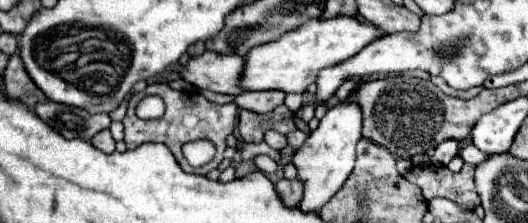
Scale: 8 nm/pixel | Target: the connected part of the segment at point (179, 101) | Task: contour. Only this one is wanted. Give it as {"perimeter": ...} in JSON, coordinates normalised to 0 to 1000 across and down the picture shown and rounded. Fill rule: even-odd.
{"perimeter":[[[292,372],[292,381],[280,381],[269,417],[258,417],[246,435],[242,453],[242,507],[235,525],[235,632],[239,632],[239,659],[242,668],[258,668],[261,650],[269,641],[311,641],[326,695],[333,704],[333,722],[341,731],[341,749],[352,767],[352,776],[375,776],[375,785],[390,785],[394,767],[409,758],[424,704],[424,668],[428,668],[428,614],[439,596],[439,578],[447,570],[447,525],[451,525],[451,480],[443,462],[432,462],[432,471],[409,471],[409,462],[398,462],[386,426],[379,417],[348,417],[348,408],[330,408],[322,399],[314,372]],[[280,426],[303,426],[314,462],[314,507],[303,525],[303,534],[261,534],[258,525],[258,471],[265,444],[280,435]],[[375,623],[394,623],[405,641],[409,659],[409,695],[405,713],[390,740],[390,749],[379,749],[379,758],[364,758],[348,695],[345,695],[345,650],[356,641],[356,632],[375,632]]]}

